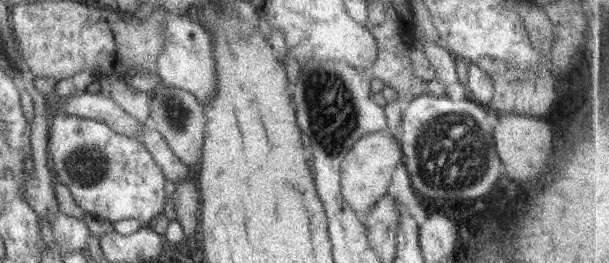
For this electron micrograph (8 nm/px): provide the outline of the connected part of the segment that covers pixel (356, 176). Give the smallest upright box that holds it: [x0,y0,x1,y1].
[340,130,404,215]

